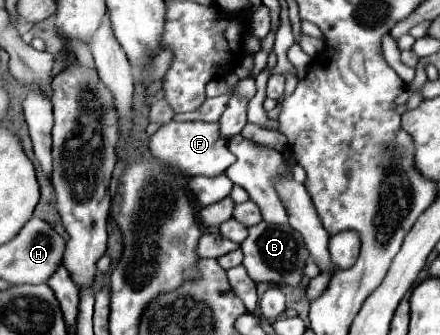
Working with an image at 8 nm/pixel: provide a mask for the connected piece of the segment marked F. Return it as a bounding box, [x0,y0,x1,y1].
[149,120,235,178]

